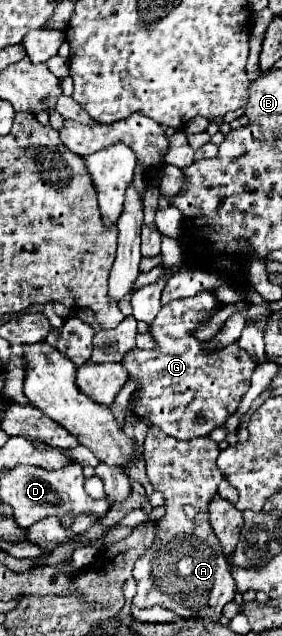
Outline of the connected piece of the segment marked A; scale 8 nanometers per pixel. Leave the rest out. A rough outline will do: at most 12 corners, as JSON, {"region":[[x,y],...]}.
{"region":[[149,428],[165,496],[131,606],[219,620],[237,588],[207,514],[223,478],[209,436]]}

